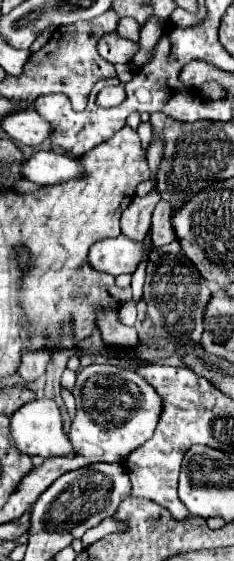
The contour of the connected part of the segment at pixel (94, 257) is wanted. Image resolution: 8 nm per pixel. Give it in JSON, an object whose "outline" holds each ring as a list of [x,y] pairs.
{"outline":[[[124,235],[114,239],[100,239],[88,251],[88,261],[94,269],[110,275],[134,273],[144,255],[142,243],[134,243]]]}

